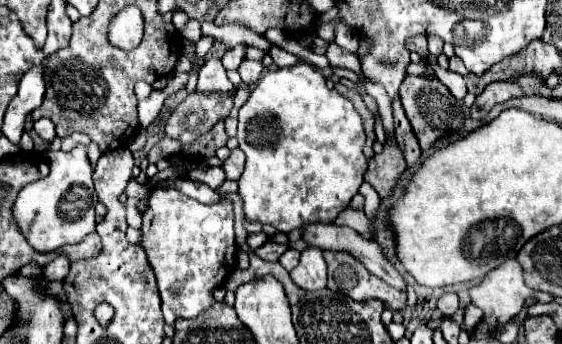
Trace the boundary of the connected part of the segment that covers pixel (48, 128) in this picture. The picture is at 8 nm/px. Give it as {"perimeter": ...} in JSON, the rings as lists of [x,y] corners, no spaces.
{"perimeter":[[[39,119],[39,121],[35,121],[33,129],[37,131],[37,135],[39,135],[43,141],[53,141],[53,139],[55,139],[55,127],[53,127],[53,123],[51,123],[49,119]]]}

